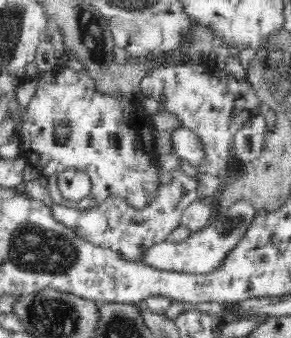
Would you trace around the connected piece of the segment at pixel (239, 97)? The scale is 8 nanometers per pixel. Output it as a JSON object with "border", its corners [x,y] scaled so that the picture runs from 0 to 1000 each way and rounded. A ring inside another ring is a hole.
{"border":[[[643,189],[643,192],[591,192],[553,198],[502,222],[488,243],[481,243],[485,272],[502,272],[509,284],[488,308],[509,334],[550,334],[557,325],[577,325],[605,337],[625,355],[632,373],[660,388],[694,411],[694,426],[711,438],[711,479],[701,491],[680,494],[684,536],[680,562],[687,583],[718,592],[732,583],[746,562],[746,550],[770,538],[766,503],[773,485],[787,476],[780,426],[797,393],[849,352],[873,337],[893,331],[897,296],[873,275],[873,260],[849,243],[818,243],[790,216],[759,204],[722,207],[715,195],[698,189]],[[564,281],[564,311],[553,308],[550,284]]]}

